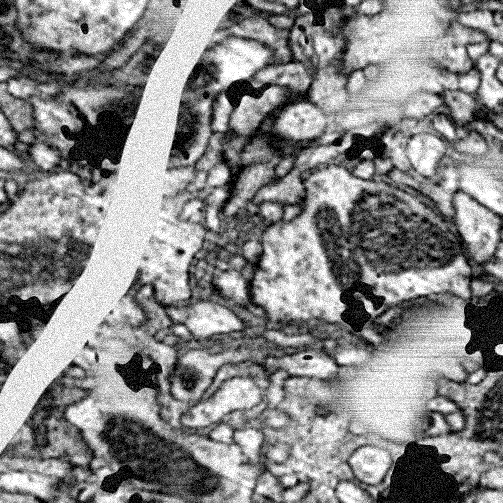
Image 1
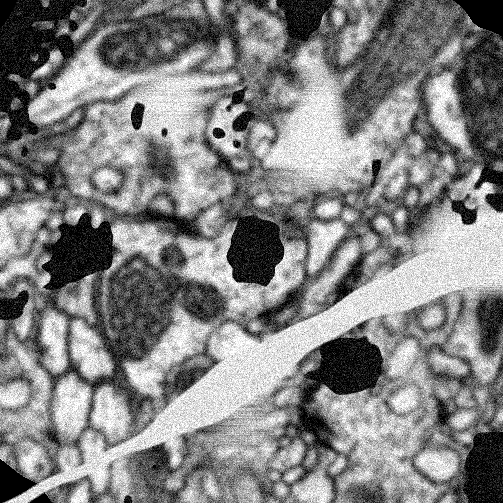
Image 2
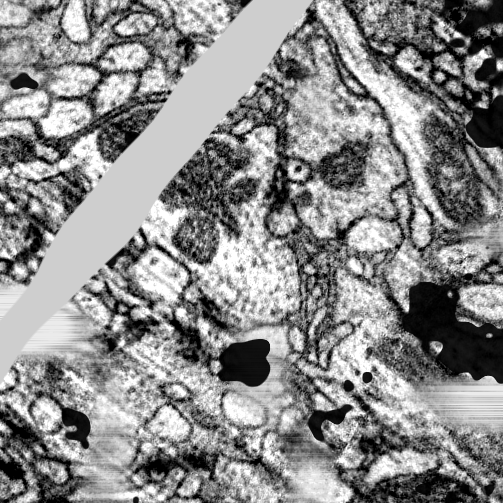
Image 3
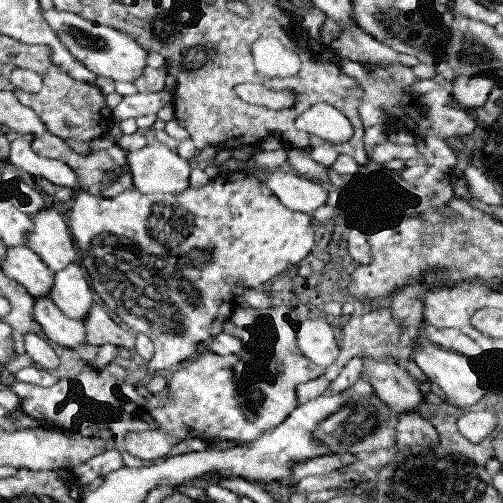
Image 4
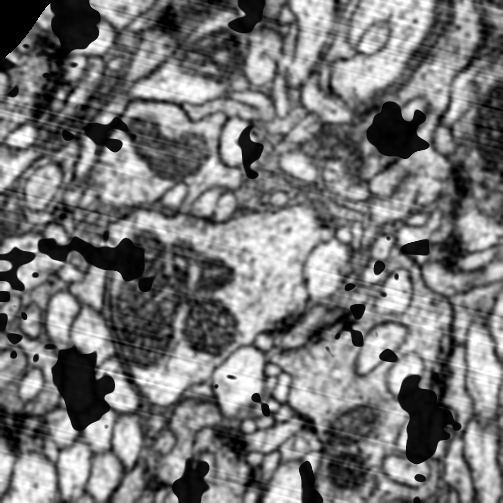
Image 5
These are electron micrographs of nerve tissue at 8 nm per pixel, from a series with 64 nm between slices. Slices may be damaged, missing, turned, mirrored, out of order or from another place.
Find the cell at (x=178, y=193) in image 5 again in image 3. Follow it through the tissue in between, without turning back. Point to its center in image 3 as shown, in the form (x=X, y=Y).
(x=295, y=170)

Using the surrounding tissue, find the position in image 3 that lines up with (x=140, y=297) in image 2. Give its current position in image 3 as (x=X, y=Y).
(x=192, y=175)

